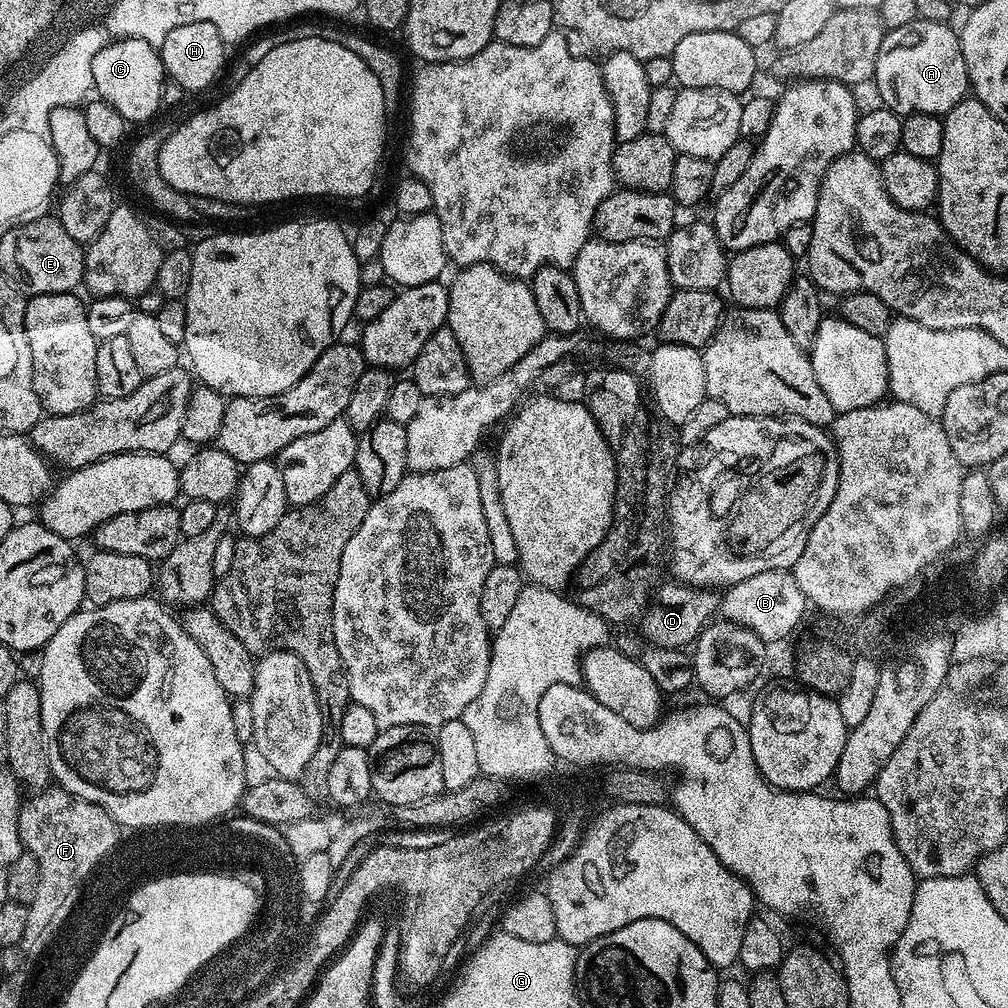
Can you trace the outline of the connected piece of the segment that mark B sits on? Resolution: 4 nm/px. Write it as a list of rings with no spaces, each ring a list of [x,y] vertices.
[[[784,568],[763,571],[731,585],[721,599],[720,612],[723,619],[735,624],[744,624],[765,642],[786,639],[799,626],[804,610],[808,608],[807,600],[797,584],[795,575],[791,571],[786,571],[788,570]]]

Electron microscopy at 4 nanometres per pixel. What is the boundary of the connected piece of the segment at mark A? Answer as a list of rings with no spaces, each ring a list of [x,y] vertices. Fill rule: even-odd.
[[[919,18],[910,21],[906,26],[887,29],[884,33],[884,41],[878,50],[878,62],[876,63],[876,75],[874,85],[880,91],[879,103],[895,112],[903,118],[910,114],[934,114],[943,118],[954,106],[958,106],[960,100],[969,95],[970,85],[964,50],[959,35],[951,32],[948,24],[939,24]]]

